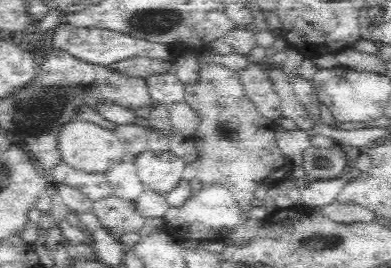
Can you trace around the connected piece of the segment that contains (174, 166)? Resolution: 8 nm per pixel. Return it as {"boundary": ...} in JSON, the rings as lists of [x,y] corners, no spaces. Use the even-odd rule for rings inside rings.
{"boundary":[[[145,149],[133,159],[142,185],[164,195],[182,179],[185,162],[170,150],[158,153]]]}

